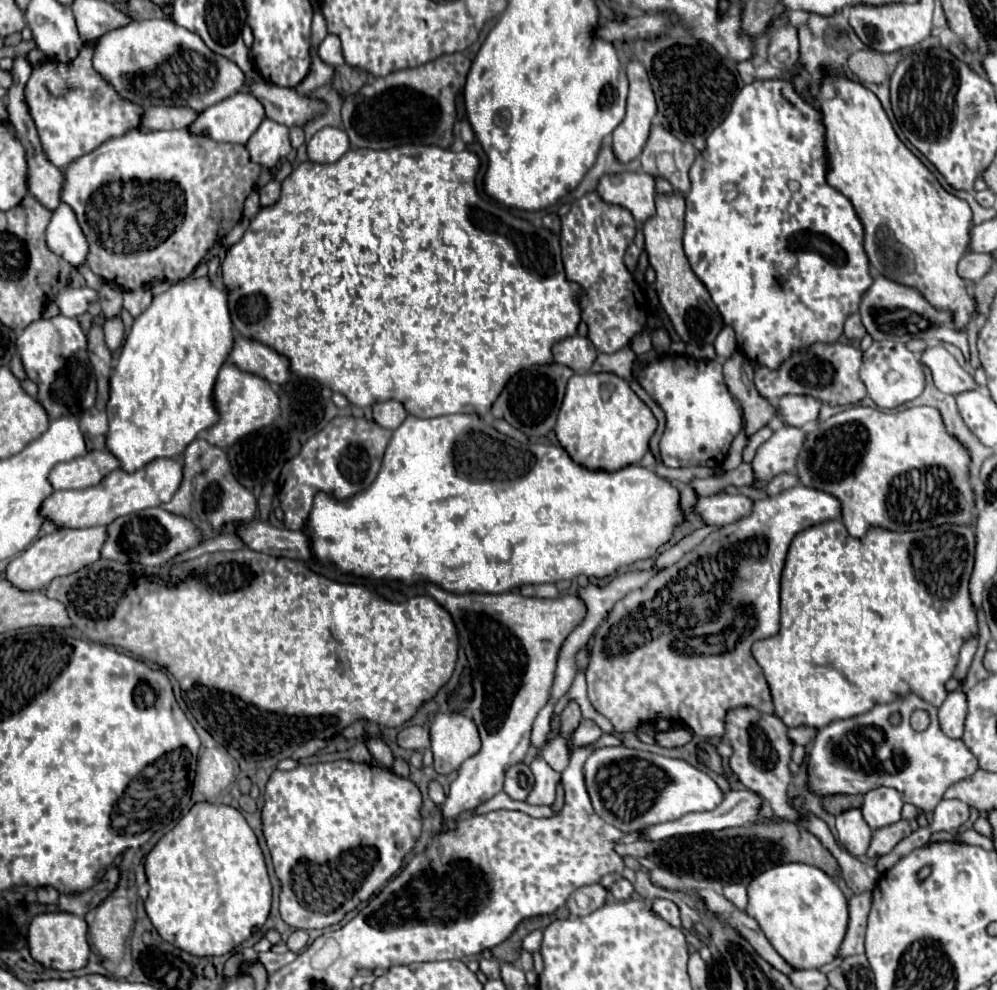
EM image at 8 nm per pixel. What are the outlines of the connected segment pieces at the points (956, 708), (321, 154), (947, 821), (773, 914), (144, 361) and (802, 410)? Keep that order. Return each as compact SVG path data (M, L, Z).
M962 689L948 693L946 701L940 705L940 711L938 711L940 727L948 737L952 737L952 739L962 737L966 711L968 711L968 705L966 705L966 695L962 693Z
M324 127L308 141L308 159L314 163L336 163L350 149L348 135L338 127Z
M942 799L934 809L934 821L930 823L934 831L958 831L970 815L970 807L958 799Z
M782 863L756 875L748 883L746 913L796 969L818 969L836 959L848 927L848 903L840 887L822 869L804 863Z
M184 279L174 283L168 291L156 295L152 305L134 319L134 325L124 341L118 365L110 377L110 399L106 405L108 431L106 449L120 461L126 473L142 469L158 457L180 459L184 449L204 429L210 429L218 421L218 413L212 401L216 373L224 365L232 349L232 321L228 313L226 291L218 291L212 283L202 279Z
M786 395L778 399L776 411L778 415L784 419L784 425L790 427L802 427L808 421L816 421L818 419L818 409L820 409L820 401L816 401L814 397L804 397L804 395Z

